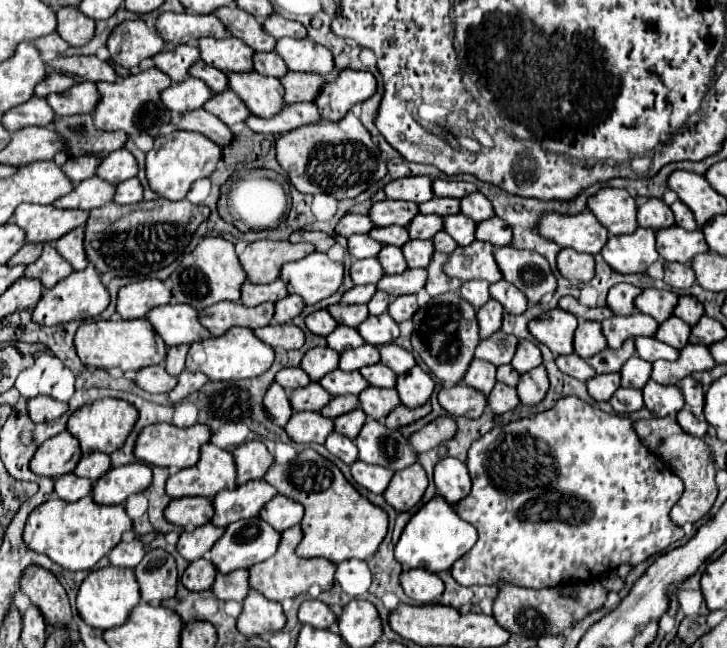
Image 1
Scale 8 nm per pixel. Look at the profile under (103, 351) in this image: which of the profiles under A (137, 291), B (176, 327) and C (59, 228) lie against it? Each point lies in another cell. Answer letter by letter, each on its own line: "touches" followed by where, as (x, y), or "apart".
A: touches (135, 318)
B: touches (156, 333)
C: apart

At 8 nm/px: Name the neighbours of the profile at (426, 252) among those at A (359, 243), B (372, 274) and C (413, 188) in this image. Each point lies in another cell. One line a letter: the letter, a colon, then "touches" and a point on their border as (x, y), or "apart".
A: apart
B: apart
C: apart

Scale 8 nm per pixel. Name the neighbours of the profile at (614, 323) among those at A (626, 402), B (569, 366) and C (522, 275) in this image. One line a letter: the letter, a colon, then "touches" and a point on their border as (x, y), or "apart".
A: apart
B: apart
C: apart

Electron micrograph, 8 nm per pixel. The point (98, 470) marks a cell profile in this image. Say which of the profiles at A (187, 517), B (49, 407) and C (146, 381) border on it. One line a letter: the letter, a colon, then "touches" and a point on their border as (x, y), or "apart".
A: apart
B: apart
C: apart

